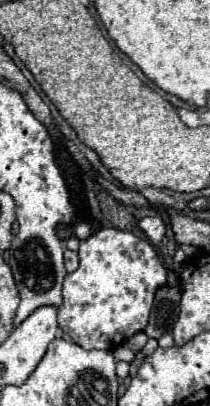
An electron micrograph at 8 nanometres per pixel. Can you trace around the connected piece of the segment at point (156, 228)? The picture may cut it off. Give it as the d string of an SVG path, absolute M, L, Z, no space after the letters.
M146 216L138 222L138 226L144 230L145 236L154 246L158 246L166 234L166 224L160 216Z

